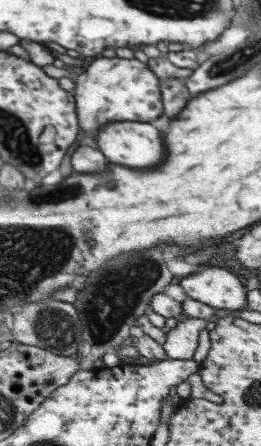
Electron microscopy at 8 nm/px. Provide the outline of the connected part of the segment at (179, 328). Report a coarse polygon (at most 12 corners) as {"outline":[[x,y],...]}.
{"outline":[[187,317],[166,332],[167,359],[187,360],[207,321]]}

